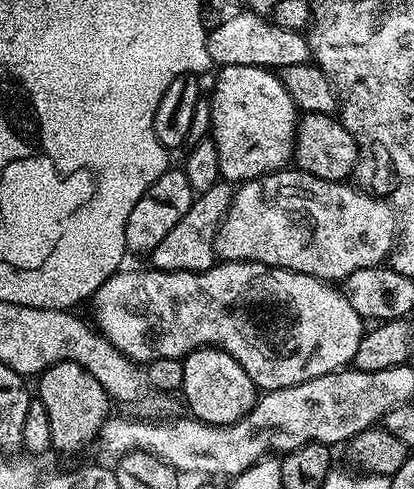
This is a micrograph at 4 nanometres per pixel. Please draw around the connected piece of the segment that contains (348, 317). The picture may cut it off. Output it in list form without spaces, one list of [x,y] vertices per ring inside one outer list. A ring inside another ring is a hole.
[[[225,261],[217,263],[212,268],[201,273],[169,273],[162,269],[145,267],[145,269],[128,269],[118,271],[90,299],[92,305],[92,317],[95,328],[109,341],[122,355],[137,363],[157,361],[163,357],[174,357],[183,359],[196,349],[224,349],[236,362],[250,375],[250,379],[256,384],[257,390],[267,391],[269,389],[281,389],[282,387],[294,387],[298,383],[306,383],[310,379],[318,379],[318,375],[335,373],[345,367],[351,366],[356,360],[356,352],[360,341],[365,335],[366,325],[354,311],[352,304],[348,302],[347,296],[335,284],[325,283],[305,273],[295,273],[289,269],[275,269],[272,265],[263,265],[253,261]]]

